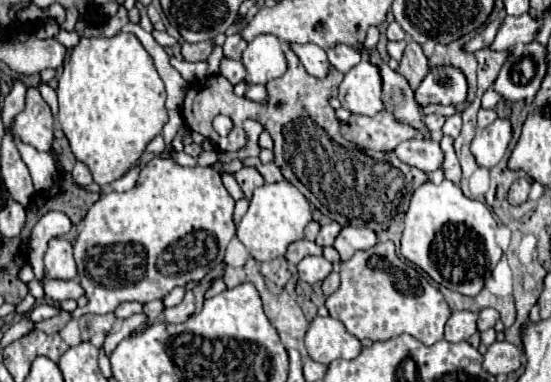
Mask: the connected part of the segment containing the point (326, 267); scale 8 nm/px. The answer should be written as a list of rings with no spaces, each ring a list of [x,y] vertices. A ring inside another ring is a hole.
[[[308,257],[298,263],[298,275],[306,283],[318,283],[324,281],[332,273],[332,263],[320,257]]]

